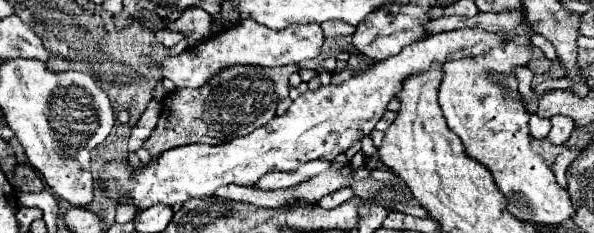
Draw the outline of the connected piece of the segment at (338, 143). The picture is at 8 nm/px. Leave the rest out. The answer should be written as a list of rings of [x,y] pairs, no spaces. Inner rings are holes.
[[[523,20],[511,32],[491,32],[473,26],[427,36],[425,40],[417,40],[405,46],[399,54],[371,64],[367,70],[357,72],[341,84],[327,84],[317,90],[303,92],[285,114],[275,116],[273,120],[269,120],[269,124],[253,130],[247,136],[233,138],[219,146],[199,144],[173,148],[169,152],[163,152],[159,160],[151,160],[149,164],[145,164],[133,178],[129,164],[111,162],[105,170],[99,170],[99,178],[103,180],[109,198],[121,202],[125,196],[129,196],[133,198],[133,204],[137,208],[149,208],[157,202],[175,206],[187,202],[193,196],[211,196],[217,188],[227,184],[255,186],[265,174],[295,170],[297,166],[315,158],[333,160],[363,134],[373,132],[375,124],[387,110],[389,100],[395,98],[397,92],[401,92],[401,86],[409,76],[423,74],[433,64],[441,68],[449,60],[485,54],[491,48],[507,44],[513,36],[521,36],[527,32],[535,32],[535,24],[531,24],[529,20]]]

